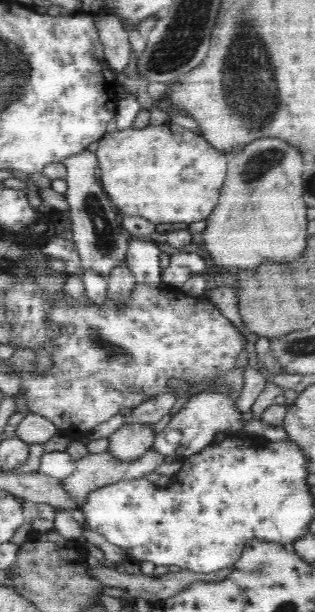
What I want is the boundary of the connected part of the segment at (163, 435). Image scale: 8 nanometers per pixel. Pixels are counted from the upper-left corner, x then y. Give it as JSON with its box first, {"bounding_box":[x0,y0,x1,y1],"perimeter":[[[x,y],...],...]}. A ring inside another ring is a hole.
{"bounding_box":[152,387,288,460],"perimeter":[[[226,387],[216,389],[216,391],[202,391],[194,397],[190,397],[183,408],[171,416],[170,422],[159,433],[156,434],[156,439],[152,445],[152,450],[160,455],[164,455],[169,460],[180,459],[181,457],[188,458],[192,455],[204,451],[206,446],[214,442],[216,433],[226,433],[231,435],[236,431],[245,431],[249,436],[259,436],[263,440],[273,442],[288,440],[286,430],[283,425],[270,426],[262,423],[260,418],[252,418],[246,424],[242,422],[242,413],[234,406],[237,399],[234,399]]]}

